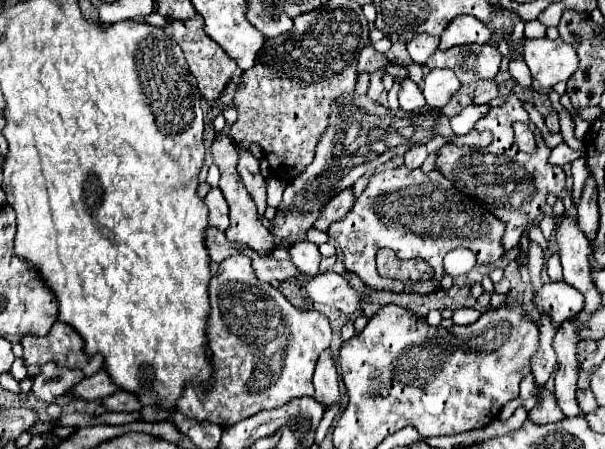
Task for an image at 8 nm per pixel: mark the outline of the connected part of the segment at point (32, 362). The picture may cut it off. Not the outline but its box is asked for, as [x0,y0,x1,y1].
[21,322,103,378]

